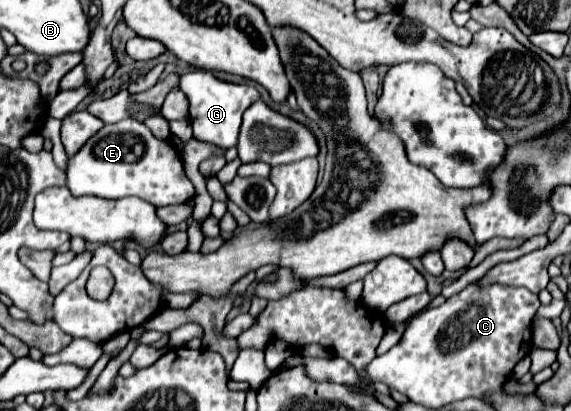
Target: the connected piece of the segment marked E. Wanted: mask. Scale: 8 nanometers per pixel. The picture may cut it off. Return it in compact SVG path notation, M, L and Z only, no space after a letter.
M125 119L97 131L83 149L69 159L67 187L77 197L97 195L121 199L137 195L155 207L187 203L195 197L195 187L185 173L183 159L173 141L153 137L153 133L137 119Z

